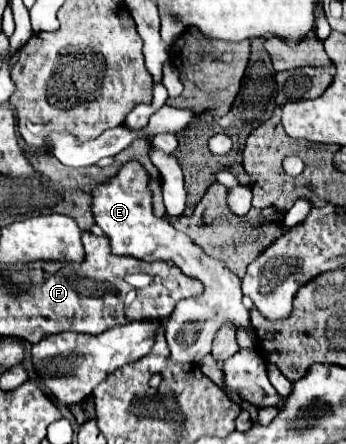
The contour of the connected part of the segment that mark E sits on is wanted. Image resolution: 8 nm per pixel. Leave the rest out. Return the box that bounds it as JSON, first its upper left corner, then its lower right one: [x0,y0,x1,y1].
[94,163,250,363]

